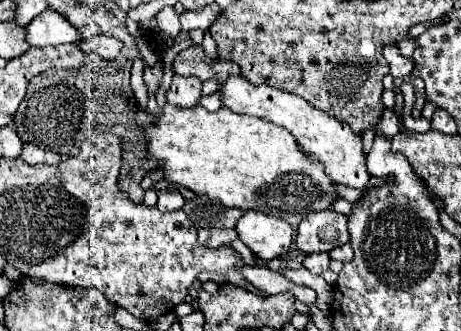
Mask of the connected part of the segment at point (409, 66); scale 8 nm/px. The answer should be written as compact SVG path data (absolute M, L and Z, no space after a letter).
M385 46L383 48L383 56L389 64L389 74L393 78L407 78L413 70L413 62L407 60L405 56L401 56L399 48L397 46Z

